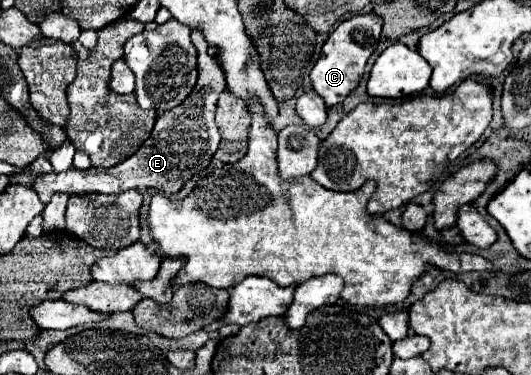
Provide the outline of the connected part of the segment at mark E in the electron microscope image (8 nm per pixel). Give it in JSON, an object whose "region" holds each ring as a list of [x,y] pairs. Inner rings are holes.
{"region":[[[191,31],[191,41],[199,53],[199,79],[193,93],[175,109],[159,111],[151,137],[141,145],[141,149],[125,159],[123,163],[101,169],[91,167],[87,171],[69,169],[65,173],[45,173],[33,183],[39,199],[47,205],[53,193],[67,193],[67,195],[81,195],[81,193],[123,193],[129,189],[145,191],[155,189],[163,195],[175,195],[183,189],[183,185],[199,171],[203,171],[211,157],[217,151],[221,135],[215,125],[215,105],[219,95],[225,91],[225,75],[215,57],[207,55],[207,41],[203,39],[201,31]]]}

